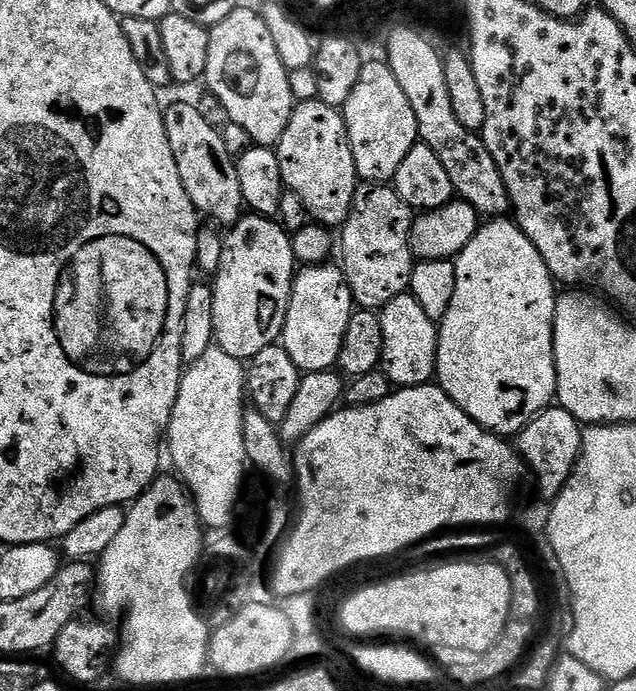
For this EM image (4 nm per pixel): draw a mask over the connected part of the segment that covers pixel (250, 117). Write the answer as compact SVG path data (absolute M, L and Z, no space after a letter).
M241 6L230 13L222 22L211 25L210 54L206 54L204 80L210 91L216 95L224 112L249 136L253 145L261 148L275 148L290 126L292 111L297 101L290 90L288 68L282 66L274 37L266 27L263 15L247 6Z

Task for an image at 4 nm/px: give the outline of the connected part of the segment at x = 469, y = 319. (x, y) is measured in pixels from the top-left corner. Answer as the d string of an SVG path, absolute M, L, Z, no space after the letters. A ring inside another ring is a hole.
M508 218L489 219L455 257L454 263L454 298L450 310L446 310L438 322L440 341L436 351L435 379L440 389L471 420L501 437L515 437L556 400L554 310L557 281L550 274L542 254L538 254L534 242L530 242L519 224Z

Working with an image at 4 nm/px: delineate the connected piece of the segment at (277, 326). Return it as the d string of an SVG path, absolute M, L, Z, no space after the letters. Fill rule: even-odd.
M245 214L241 216L238 223L231 225L229 232L232 233L227 233L226 239L224 240L221 266L214 275L214 283L212 284L212 293L214 294L214 334L216 335L214 344L215 347L226 350L226 354L230 354L230 358L238 358L242 362L251 362L255 356L262 354L262 350L273 347L273 345L283 337L286 310L288 309L290 294L292 293L292 277L295 276L298 271L298 261L292 249L291 235L285 232L283 224L277 222L275 219L255 214Z

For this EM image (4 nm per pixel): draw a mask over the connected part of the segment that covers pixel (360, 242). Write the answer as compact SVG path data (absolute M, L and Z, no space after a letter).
M361 183L354 194L352 212L348 221L342 226L342 233L338 240L338 252L344 255L342 267L344 277L348 279L348 285L352 291L353 301L361 309L379 310L394 298L405 295L409 291L408 283L412 277L414 257L412 255L412 221L414 210L407 202L396 193L391 183L369 184Z

